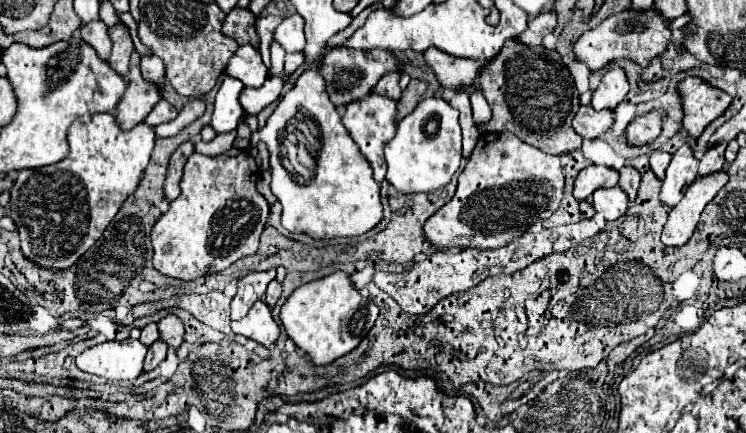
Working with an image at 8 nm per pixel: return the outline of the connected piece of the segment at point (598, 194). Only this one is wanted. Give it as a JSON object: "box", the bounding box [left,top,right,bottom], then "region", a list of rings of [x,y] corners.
{"box":[592,186,628,222],"region":[[[614,186],[610,190],[596,190],[592,194],[592,208],[596,212],[600,212],[608,222],[612,222],[626,214],[628,196],[618,186]]]}

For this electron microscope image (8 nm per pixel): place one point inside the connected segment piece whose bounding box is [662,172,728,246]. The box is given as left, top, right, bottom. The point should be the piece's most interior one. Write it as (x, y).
(682, 220)

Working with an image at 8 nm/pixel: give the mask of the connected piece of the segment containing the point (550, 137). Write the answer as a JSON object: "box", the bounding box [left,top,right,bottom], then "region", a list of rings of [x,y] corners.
{"box":[478,40,582,156],"region":[[[510,40],[494,58],[494,66],[482,70],[480,88],[492,108],[492,120],[478,128],[480,132],[512,132],[554,156],[568,154],[582,146],[582,138],[578,138],[572,128],[572,118],[580,108],[578,90],[556,50],[522,46]]]}

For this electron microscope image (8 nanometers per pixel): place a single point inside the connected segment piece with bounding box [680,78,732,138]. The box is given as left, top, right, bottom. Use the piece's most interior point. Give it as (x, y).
(698, 112)

